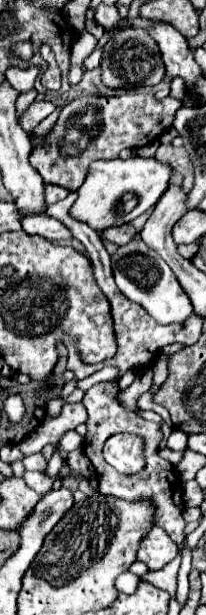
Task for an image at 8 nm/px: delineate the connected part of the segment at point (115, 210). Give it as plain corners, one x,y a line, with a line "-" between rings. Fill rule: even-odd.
114,158
114,160
98,160
90,164
86,182
78,188
78,200
74,202
70,214
82,222
86,222
96,232
102,232
110,226
128,224
136,216
150,210
162,194
168,190
168,182
174,168
170,164
158,162
156,158

